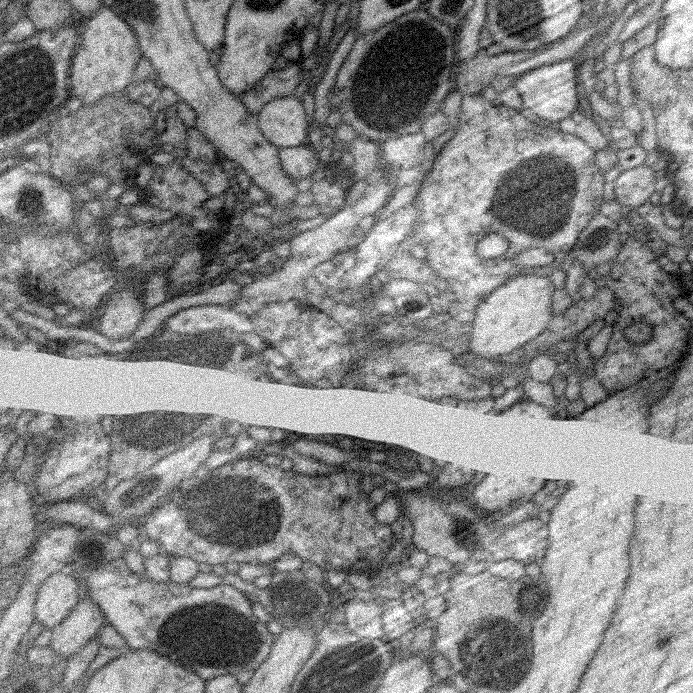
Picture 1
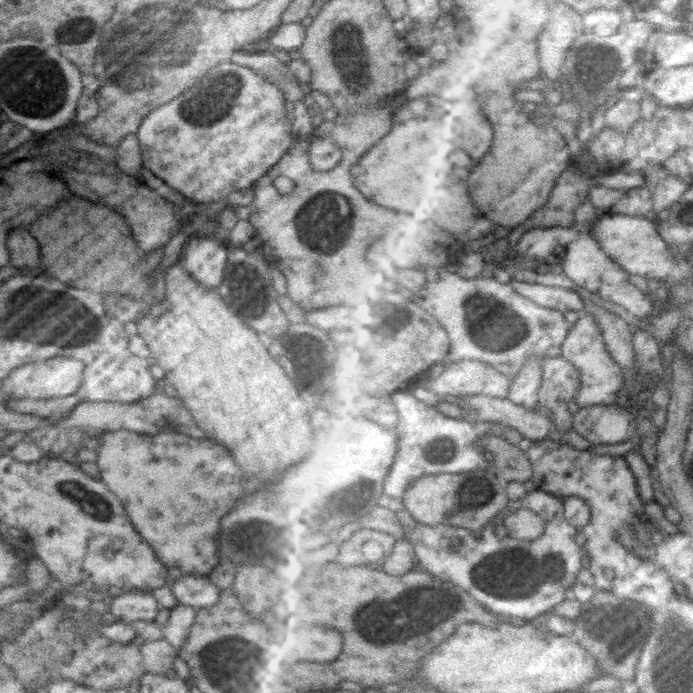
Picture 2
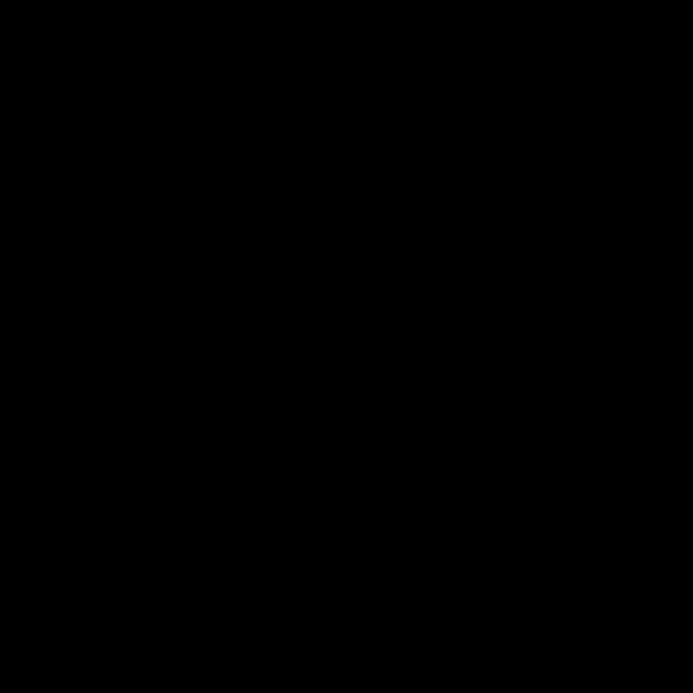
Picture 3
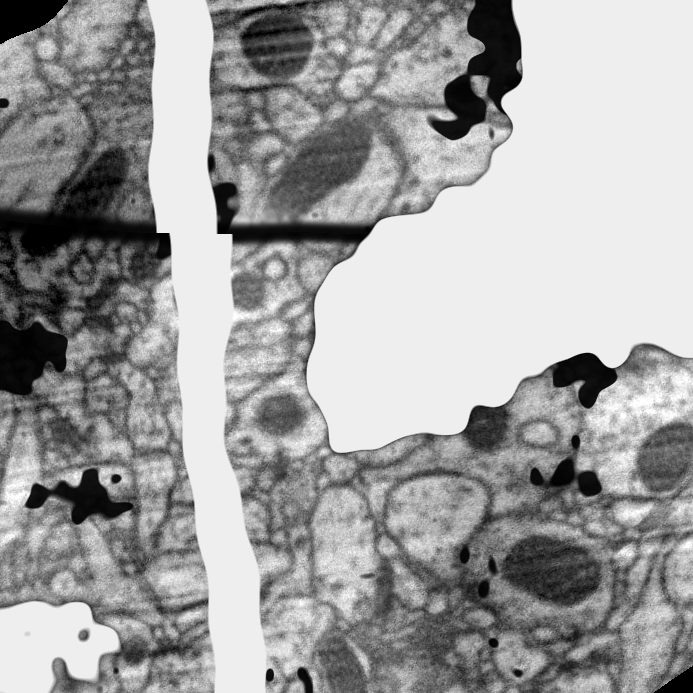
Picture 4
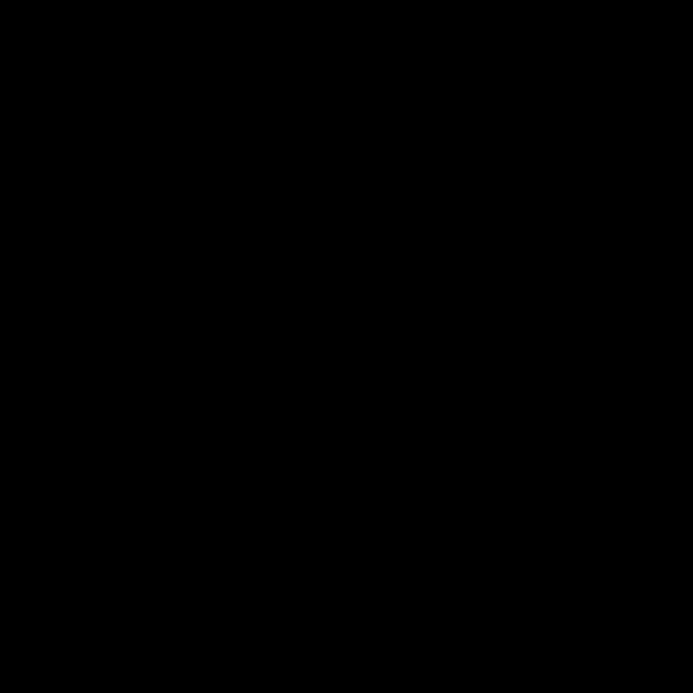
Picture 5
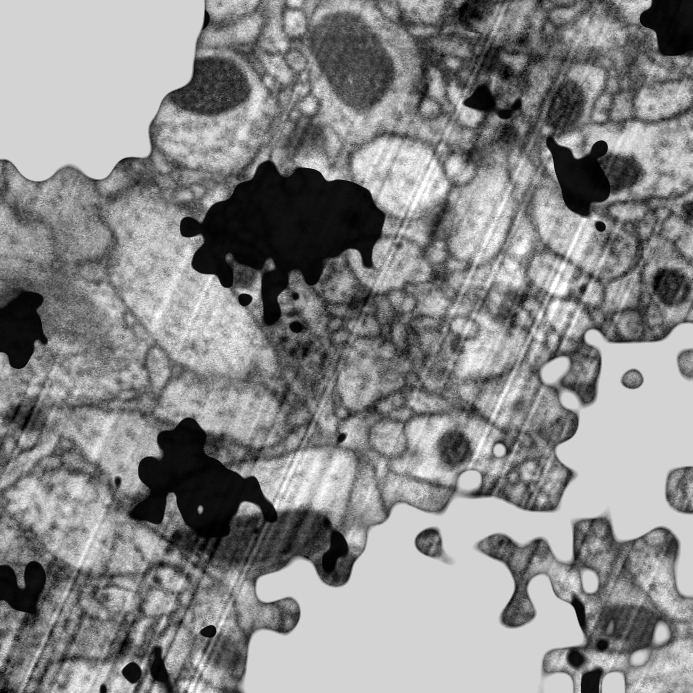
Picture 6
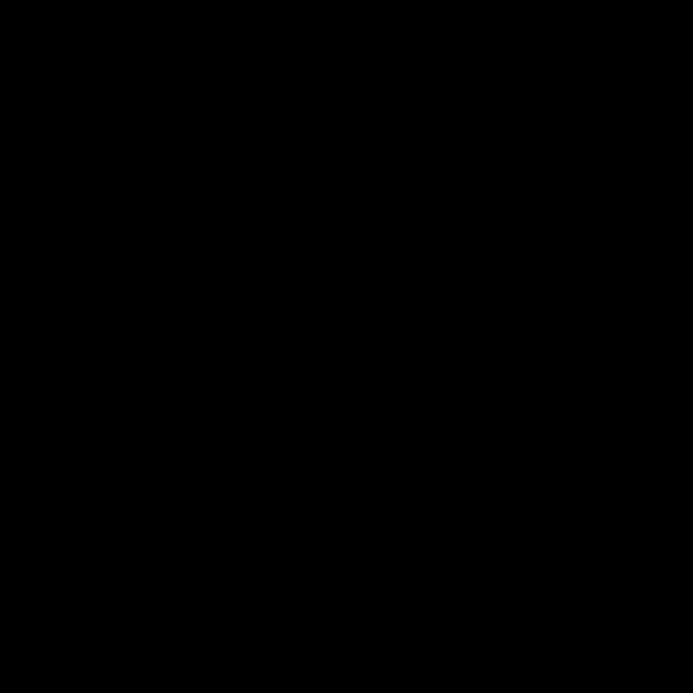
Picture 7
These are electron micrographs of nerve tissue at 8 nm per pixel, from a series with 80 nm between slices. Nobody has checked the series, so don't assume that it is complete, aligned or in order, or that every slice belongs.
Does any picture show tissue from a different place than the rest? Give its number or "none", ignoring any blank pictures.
1

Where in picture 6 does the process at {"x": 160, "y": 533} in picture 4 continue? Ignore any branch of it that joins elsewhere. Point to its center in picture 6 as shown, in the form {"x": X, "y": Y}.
{"x": 557, "y": 277}

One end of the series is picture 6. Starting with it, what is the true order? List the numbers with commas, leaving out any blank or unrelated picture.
6, 4, 2

